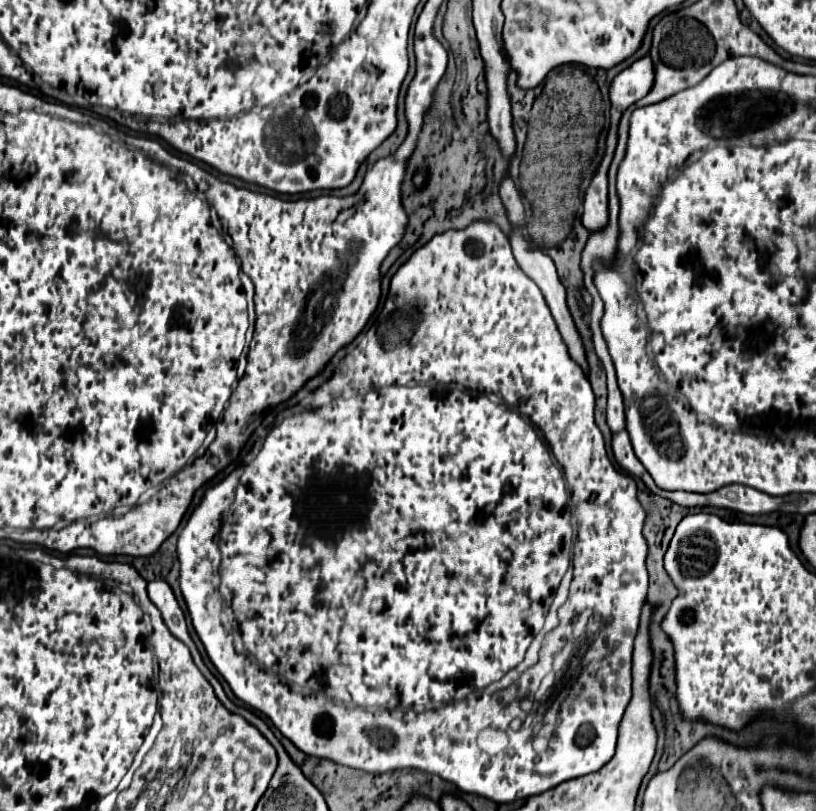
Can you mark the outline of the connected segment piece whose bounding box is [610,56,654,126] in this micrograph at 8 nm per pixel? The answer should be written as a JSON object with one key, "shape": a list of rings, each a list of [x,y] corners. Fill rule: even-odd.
{"shape":[[[648,56],[622,70],[610,84],[610,124],[618,126],[622,112],[636,100],[644,98],[654,84],[654,66]]]}

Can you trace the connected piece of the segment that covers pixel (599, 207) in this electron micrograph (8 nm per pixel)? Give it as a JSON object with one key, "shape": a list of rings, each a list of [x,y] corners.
{"shape":[[[596,168],[586,192],[584,192],[584,212],[580,216],[588,230],[602,228],[608,222],[608,182],[606,168]]]}

